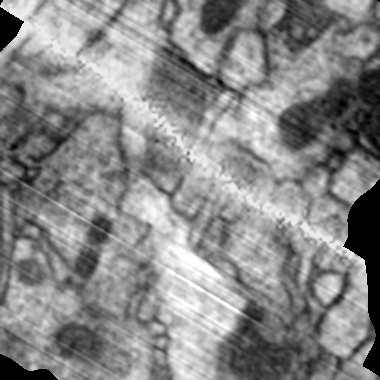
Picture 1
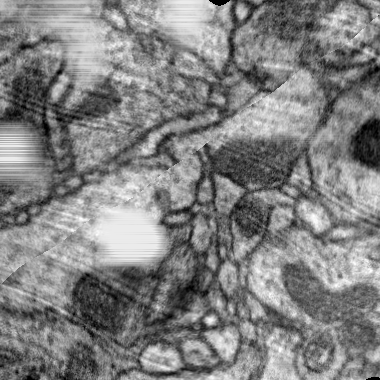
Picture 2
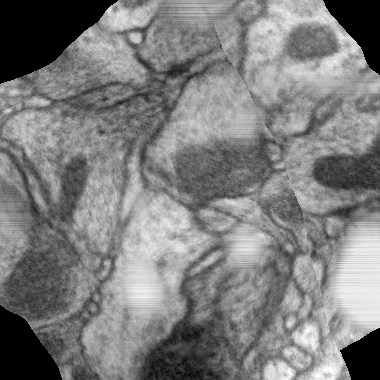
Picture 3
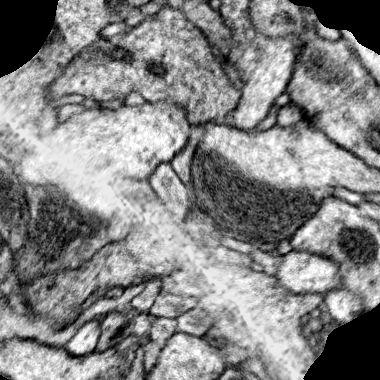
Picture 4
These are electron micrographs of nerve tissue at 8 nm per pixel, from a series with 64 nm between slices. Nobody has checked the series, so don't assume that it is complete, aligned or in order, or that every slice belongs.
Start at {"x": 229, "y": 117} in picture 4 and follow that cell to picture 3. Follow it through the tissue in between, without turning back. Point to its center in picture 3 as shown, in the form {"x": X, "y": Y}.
{"x": 98, "y": 61}

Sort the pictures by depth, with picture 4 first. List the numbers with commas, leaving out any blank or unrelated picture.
4, 1, 3, 2

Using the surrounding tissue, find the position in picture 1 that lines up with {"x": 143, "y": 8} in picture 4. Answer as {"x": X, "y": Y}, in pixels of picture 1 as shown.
{"x": 35, "y": 244}

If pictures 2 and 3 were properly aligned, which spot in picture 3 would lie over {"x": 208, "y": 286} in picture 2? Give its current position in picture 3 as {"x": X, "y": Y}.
{"x": 283, "y": 291}

